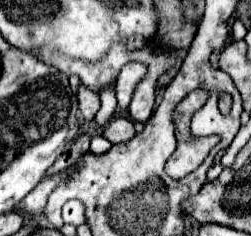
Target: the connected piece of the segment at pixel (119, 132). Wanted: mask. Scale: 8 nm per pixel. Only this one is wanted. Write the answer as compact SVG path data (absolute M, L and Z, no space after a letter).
M116 118L116 120L112 120L112 122L104 128L104 132L102 132L102 136L108 138L112 144L128 142L128 140L134 138L134 134L136 134L136 132L134 132L134 124L132 124L130 118Z

